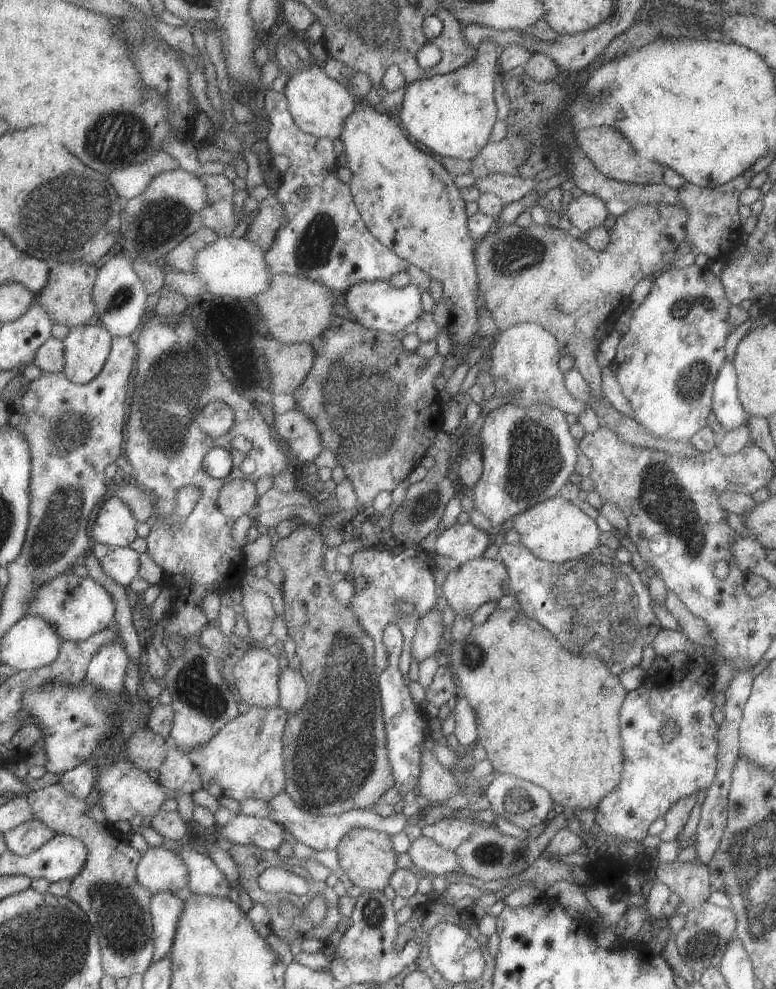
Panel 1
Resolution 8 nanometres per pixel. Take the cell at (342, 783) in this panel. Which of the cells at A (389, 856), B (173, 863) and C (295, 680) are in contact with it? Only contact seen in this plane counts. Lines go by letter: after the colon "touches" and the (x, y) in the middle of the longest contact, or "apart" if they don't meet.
A: apart
B: apart
C: touches (308, 694)

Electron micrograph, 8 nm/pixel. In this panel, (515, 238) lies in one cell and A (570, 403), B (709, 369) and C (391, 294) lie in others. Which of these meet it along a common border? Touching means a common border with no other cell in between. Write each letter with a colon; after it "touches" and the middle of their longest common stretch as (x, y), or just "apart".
A: touches (541, 327)
B: touches (654, 435)
C: apart

